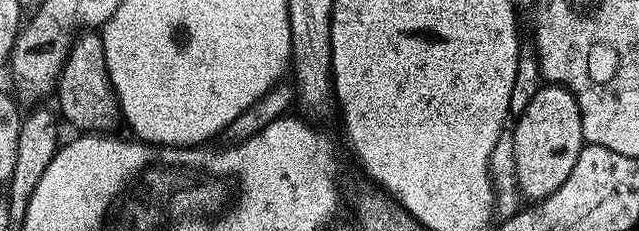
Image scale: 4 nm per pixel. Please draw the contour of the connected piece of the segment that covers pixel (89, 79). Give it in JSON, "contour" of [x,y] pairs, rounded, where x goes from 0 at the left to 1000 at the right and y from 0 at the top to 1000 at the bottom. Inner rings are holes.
{"contour":[[[131,139],[117,169],[111,199],[111,234],[102,260],[97,312],[92,316],[91,407],[92,476],[124,558],[119,567],[167,589],[189,545],[186,420],[182,416],[180,385],[174,377],[174,342],[167,329],[164,208],[153,143]]]}

